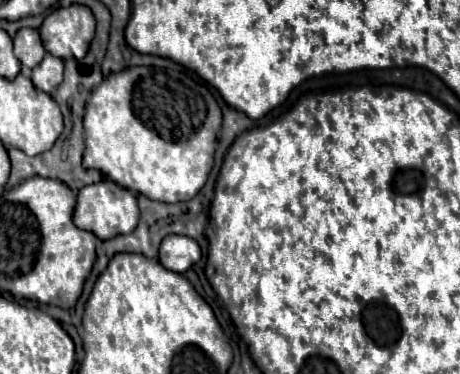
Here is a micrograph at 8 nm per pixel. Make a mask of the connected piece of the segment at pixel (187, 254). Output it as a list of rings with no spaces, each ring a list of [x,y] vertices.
[[[170,235],[162,239],[158,259],[160,263],[176,273],[184,273],[190,269],[198,259],[202,257],[202,251],[198,243],[192,237],[182,237],[182,235]]]

